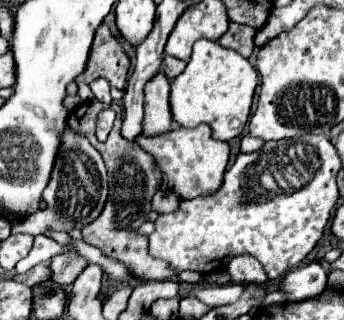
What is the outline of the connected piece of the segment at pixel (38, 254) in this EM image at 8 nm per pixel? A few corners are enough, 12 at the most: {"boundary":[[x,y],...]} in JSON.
{"boundary":[[46,235],[34,237],[34,247],[16,265],[16,273],[26,273],[36,263],[62,253],[62,245]]}

